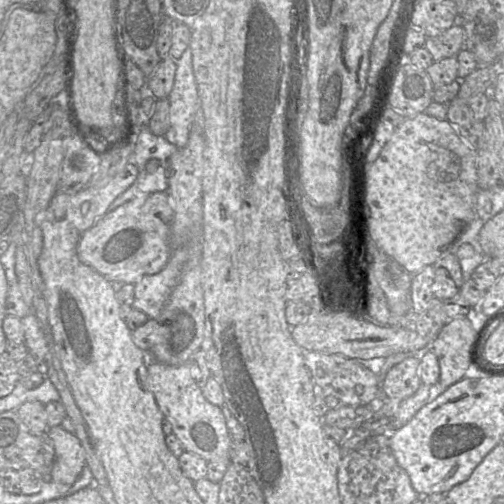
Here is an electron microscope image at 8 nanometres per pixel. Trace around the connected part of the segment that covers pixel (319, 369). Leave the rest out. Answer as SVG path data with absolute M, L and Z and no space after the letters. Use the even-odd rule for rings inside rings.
M306 351L306 369L312 373L314 383L320 386L325 395L336 397L345 405L367 405L373 399L386 396L382 392L382 375L380 375L386 358L356 360L339 354L325 354Z

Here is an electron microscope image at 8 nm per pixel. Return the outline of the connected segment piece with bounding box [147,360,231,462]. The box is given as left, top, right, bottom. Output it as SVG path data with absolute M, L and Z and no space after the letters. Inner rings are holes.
M148 360L147 386L154 395L164 420L167 420L171 424L173 434L182 443L185 451L194 453L207 462L220 459L229 459L230 461L231 439L225 417L218 406L210 403L203 396L195 380L195 373L192 370L192 366L194 365L196 365L194 362L188 362L179 366L169 366L155 360Z

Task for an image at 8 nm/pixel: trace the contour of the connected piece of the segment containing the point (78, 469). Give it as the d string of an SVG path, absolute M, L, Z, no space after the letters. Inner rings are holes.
M60 425L48 429L48 436L55 451L52 481L65 485L74 484L85 466L85 451L80 441Z

